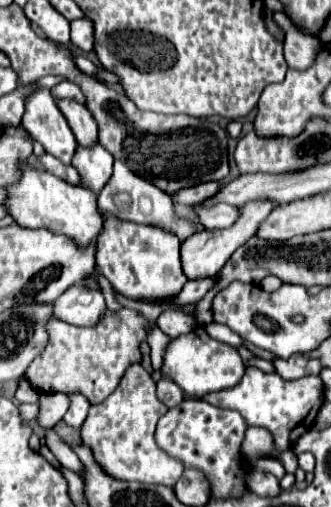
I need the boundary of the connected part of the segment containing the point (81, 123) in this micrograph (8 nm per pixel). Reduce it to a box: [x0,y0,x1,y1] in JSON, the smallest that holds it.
[56,99,98,145]

